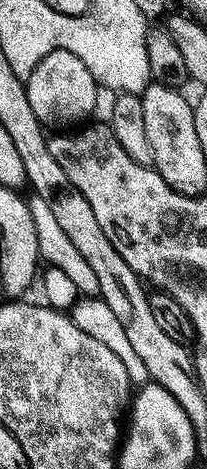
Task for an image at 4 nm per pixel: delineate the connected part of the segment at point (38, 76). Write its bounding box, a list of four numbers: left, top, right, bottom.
[25,52,98,130]

